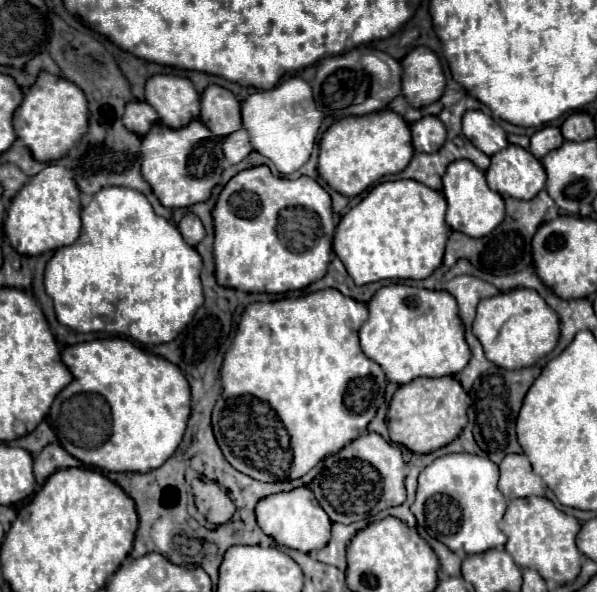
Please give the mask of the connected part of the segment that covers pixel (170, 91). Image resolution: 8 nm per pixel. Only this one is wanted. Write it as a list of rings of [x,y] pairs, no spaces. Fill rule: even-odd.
[[[154,74],[146,82],[146,102],[170,128],[182,128],[200,116],[200,96],[184,76]]]

